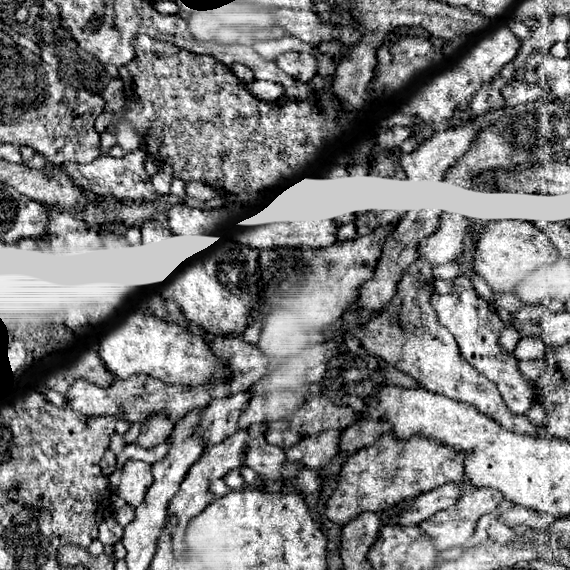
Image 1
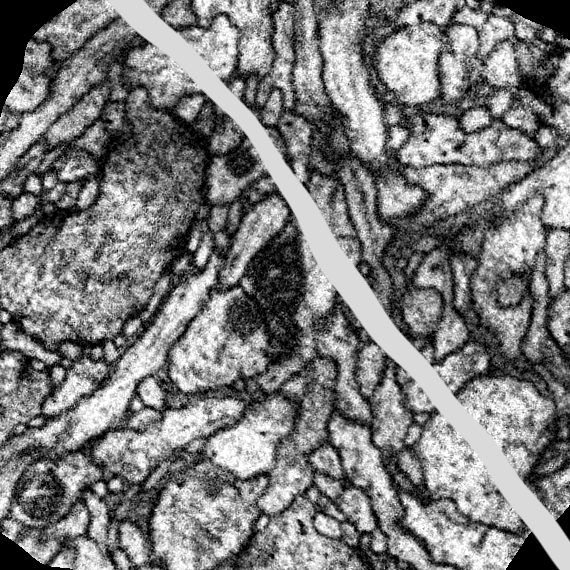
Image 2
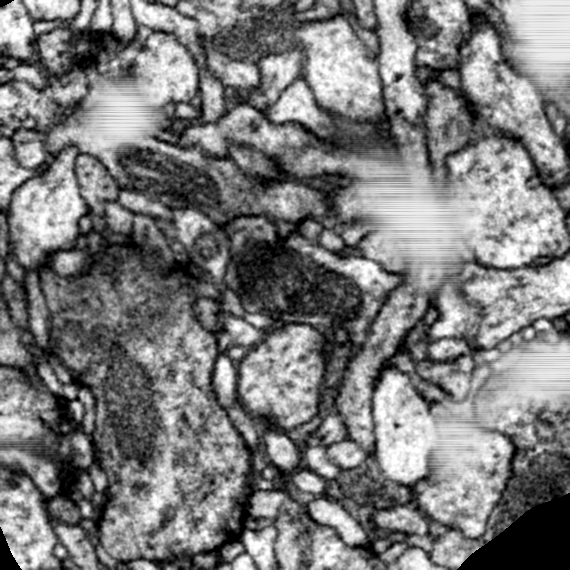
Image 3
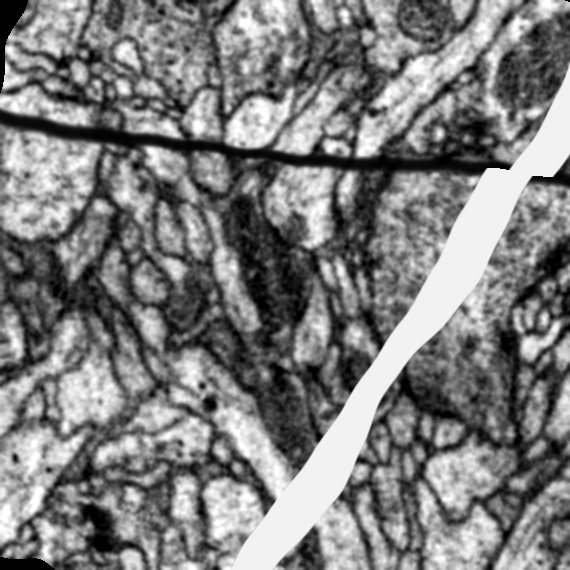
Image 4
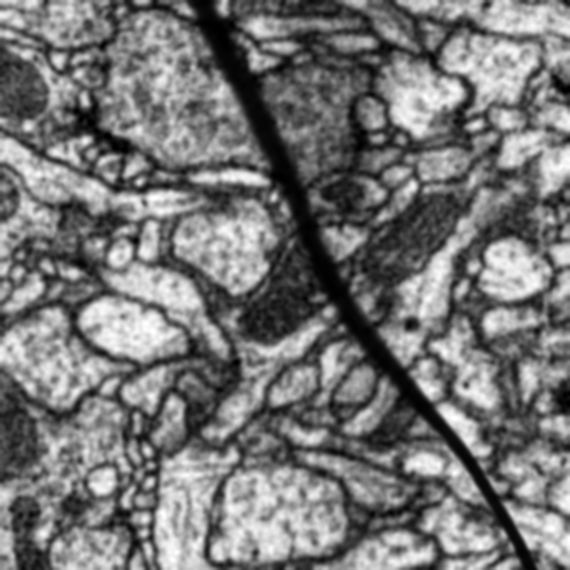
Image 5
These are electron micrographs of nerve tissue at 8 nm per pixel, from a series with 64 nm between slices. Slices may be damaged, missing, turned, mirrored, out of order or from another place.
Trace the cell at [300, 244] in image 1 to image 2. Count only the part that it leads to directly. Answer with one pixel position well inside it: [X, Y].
[259, 225]

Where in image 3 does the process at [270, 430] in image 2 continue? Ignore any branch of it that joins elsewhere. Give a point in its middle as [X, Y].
[406, 433]

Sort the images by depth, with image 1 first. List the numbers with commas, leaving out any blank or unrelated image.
1, 2, 4, 5, 3

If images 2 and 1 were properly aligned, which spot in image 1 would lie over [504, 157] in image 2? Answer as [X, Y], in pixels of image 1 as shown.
[496, 389]

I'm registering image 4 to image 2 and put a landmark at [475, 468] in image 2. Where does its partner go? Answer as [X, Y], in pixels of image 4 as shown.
[28, 152]

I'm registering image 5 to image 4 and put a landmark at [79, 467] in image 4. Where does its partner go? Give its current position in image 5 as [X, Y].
[516, 421]

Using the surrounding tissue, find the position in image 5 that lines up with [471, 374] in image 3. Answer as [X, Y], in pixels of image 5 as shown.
[139, 411]

